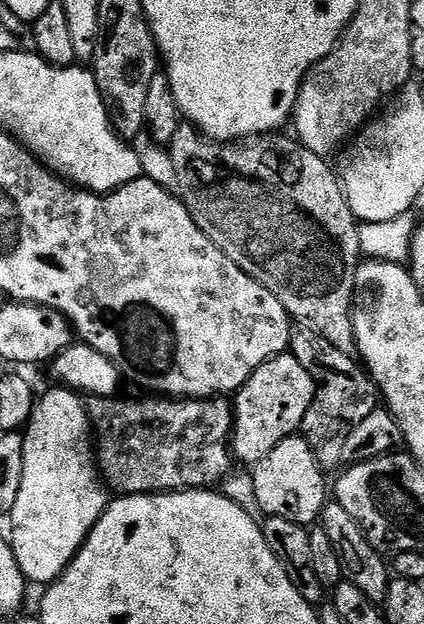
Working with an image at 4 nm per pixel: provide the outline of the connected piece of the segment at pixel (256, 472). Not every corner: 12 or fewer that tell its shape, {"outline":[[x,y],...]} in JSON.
{"outline":[[305,437],[251,469],[252,496],[276,522],[321,519],[324,476]]}

